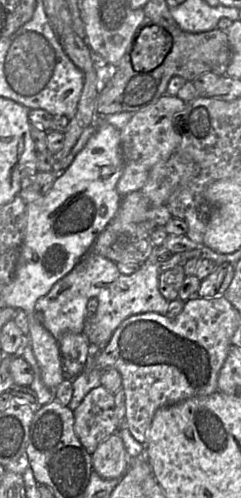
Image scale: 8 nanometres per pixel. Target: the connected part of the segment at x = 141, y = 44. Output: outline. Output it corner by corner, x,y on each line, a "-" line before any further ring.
144,27
136,36
130,53
134,70
148,73
162,64
172,47
172,36
163,27

